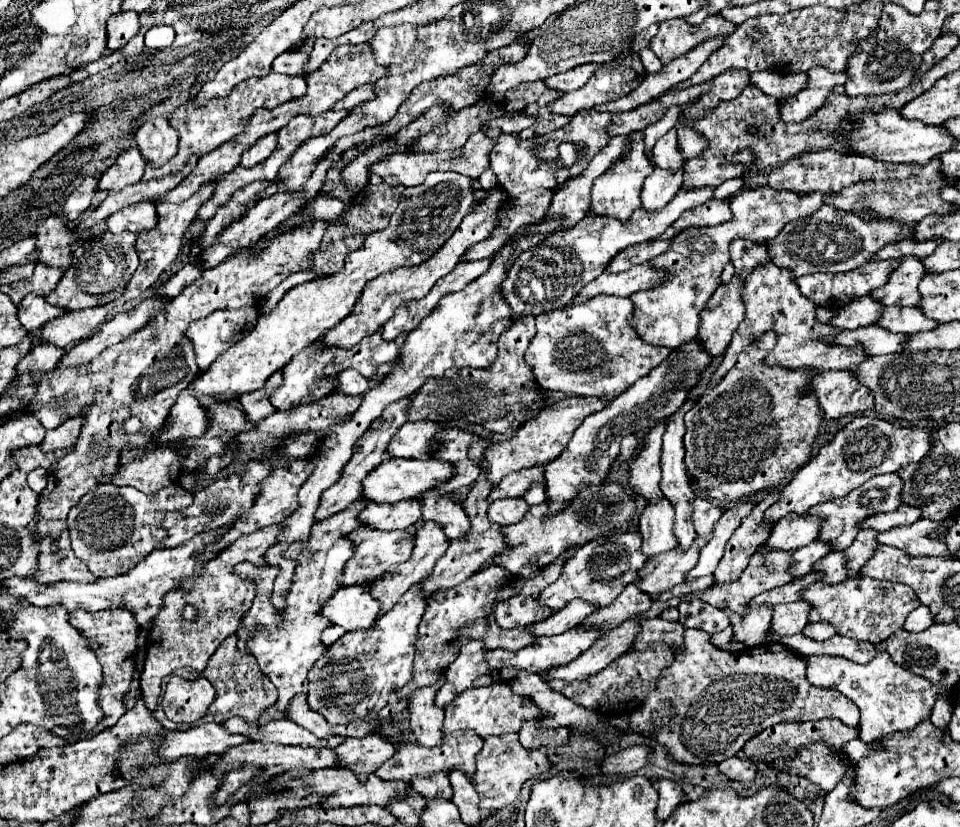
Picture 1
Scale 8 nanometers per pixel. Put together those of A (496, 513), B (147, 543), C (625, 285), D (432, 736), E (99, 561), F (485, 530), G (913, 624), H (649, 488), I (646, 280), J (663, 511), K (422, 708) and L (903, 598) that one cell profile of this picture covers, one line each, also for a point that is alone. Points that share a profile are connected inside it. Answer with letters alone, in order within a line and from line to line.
A
B E
C I
D K
F
G
H
J
L

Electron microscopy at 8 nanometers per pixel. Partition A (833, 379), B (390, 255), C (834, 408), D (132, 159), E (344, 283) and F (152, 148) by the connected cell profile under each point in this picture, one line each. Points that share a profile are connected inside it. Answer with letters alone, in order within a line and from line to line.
A C
B E
D
F

